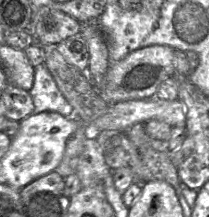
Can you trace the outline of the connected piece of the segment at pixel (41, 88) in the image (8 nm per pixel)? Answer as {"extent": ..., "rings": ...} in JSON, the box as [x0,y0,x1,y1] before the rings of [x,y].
{"extent":[28,65,73,117],"rings":[[[45,65],[35,67],[33,86],[28,92],[33,99],[33,113],[51,111],[66,117],[73,117],[73,107],[62,94]]]}

